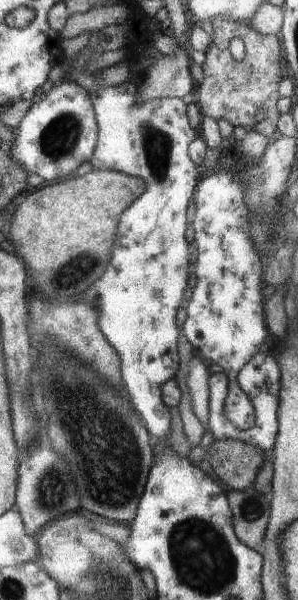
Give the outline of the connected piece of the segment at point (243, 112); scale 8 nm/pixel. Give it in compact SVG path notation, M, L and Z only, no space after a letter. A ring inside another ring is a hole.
M218 17L211 21L215 37L213 38L212 46L205 53L205 63L203 64L204 80L200 82L196 89L195 102L198 104L201 115L204 117L212 118L213 120L226 120L233 127L243 127L248 133L252 130L264 134L264 136L275 138L277 133L276 126L280 121L281 114L277 106L278 86L280 86L280 52L282 52L282 40L278 40L276 35L264 35L248 22L234 21L233 19ZM234 38L242 39L245 46L245 57L242 61L234 60L234 56L230 54L230 40ZM260 110L265 111L266 118L262 122L256 122L256 114Z

